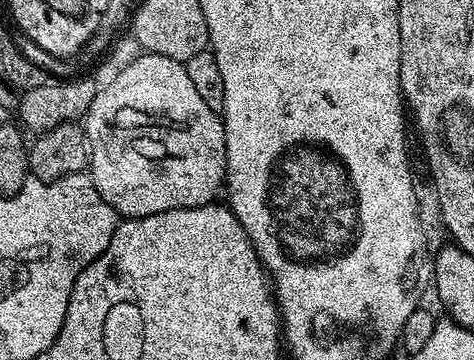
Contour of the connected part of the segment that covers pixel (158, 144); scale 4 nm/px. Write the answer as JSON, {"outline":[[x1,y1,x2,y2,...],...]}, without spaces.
{"outline":[[147,52,137,53,133,62,128,62,108,83,101,85,96,91,93,102,88,106,88,113,82,119,84,137,88,139,88,166,94,188,98,188,98,196,114,208,121,219,141,218,154,216,158,212,177,210,178,208,194,208,195,206,212,204,217,201,216,193,221,193,226,182,226,132,224,131,223,117,214,109,205,104,190,76,186,72,184,63,170,60,170,56,158,56]]}

